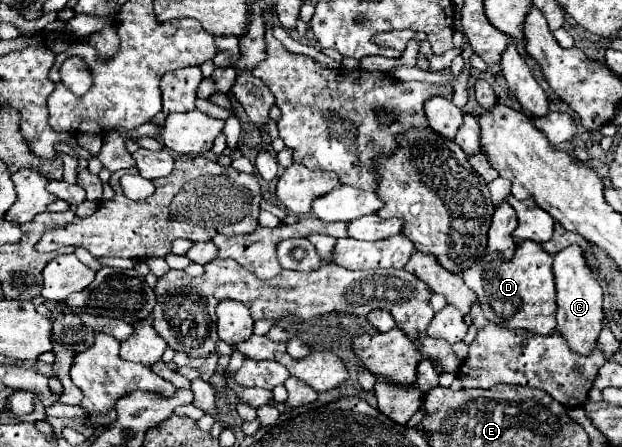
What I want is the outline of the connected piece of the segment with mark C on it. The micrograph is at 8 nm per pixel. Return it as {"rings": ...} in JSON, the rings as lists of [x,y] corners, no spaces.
{"rings":[[[577,245],[567,247],[555,255],[553,273],[557,283],[557,331],[567,339],[571,351],[579,355],[589,355],[595,349],[597,337],[603,329],[601,285],[597,283],[593,271],[587,267],[583,251]]]}

